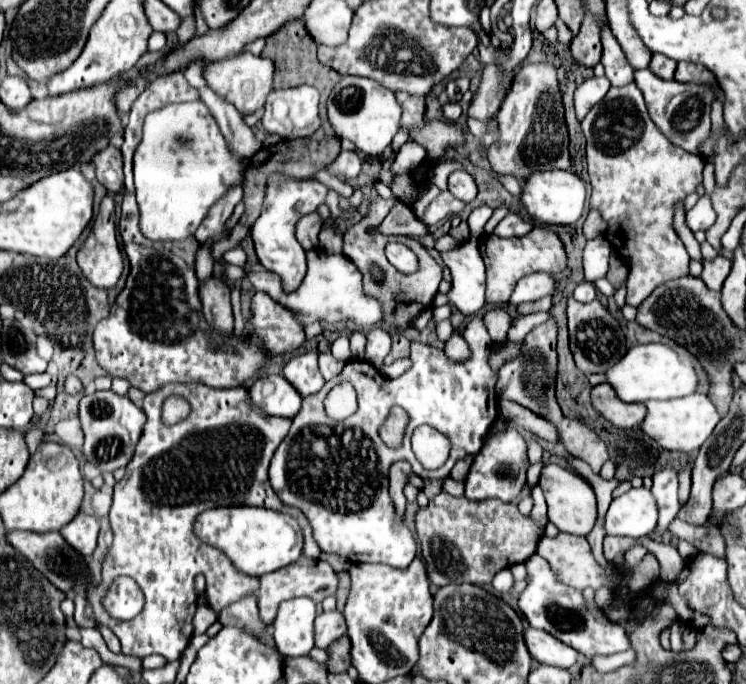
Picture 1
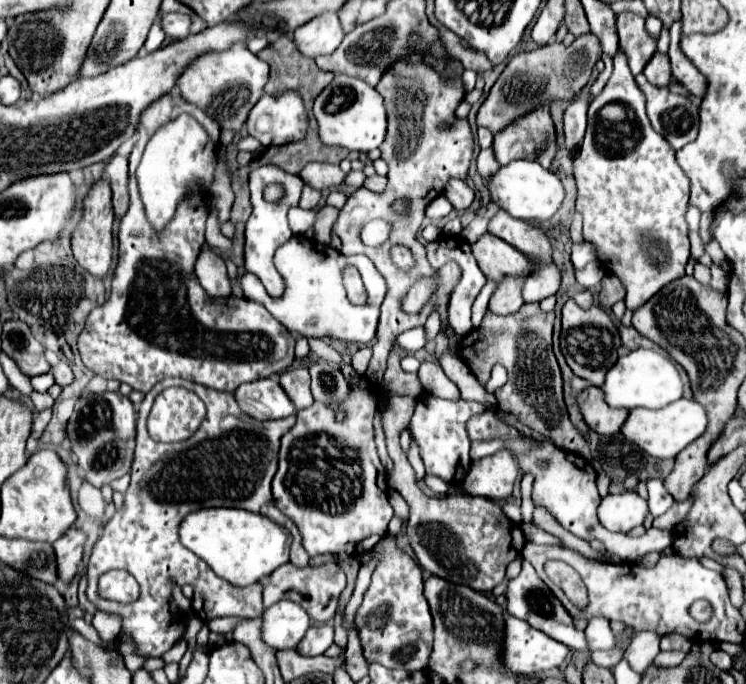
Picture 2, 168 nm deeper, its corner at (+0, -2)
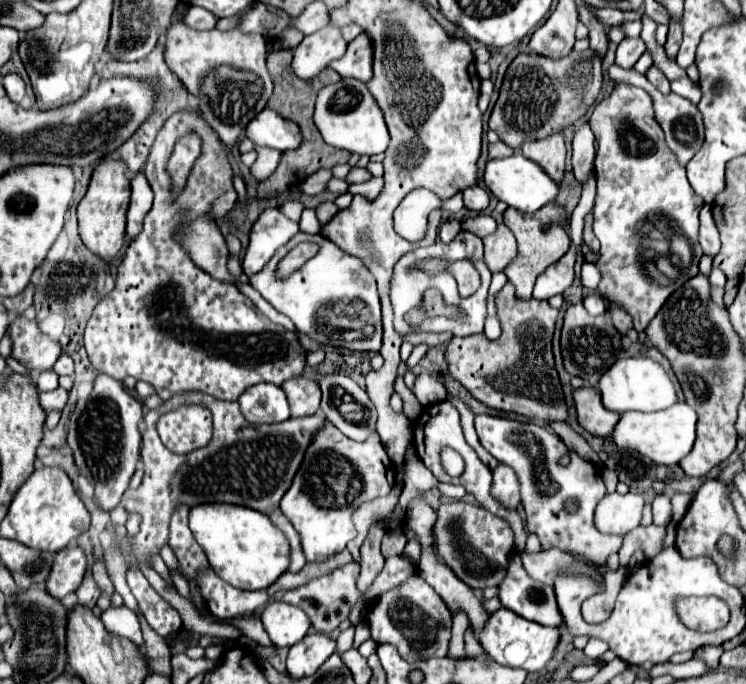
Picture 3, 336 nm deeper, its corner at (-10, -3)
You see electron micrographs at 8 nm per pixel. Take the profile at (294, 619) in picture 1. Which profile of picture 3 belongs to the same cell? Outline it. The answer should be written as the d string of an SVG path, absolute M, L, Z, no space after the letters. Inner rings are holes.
M274 600L270 602L262 614L260 620L264 624L264 630L268 632L270 640L282 648L282 646L294 646L296 642L300 642L308 628L310 628L310 620L306 618L304 610L298 610L296 606L290 606L282 600Z

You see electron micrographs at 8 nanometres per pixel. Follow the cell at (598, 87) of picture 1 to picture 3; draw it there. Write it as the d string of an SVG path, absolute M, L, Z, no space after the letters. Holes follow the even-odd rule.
M582 124L576 130L572 142L572 168L580 184L584 184L590 178L592 162L594 162L594 134L588 124Z

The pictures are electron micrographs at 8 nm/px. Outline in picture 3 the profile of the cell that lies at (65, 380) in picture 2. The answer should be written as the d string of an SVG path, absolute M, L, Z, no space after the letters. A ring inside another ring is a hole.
M62 354L62 356L56 360L56 364L54 364L54 372L56 372L58 376L64 376L64 374L74 376L74 362L72 362L72 358L70 358L68 354Z

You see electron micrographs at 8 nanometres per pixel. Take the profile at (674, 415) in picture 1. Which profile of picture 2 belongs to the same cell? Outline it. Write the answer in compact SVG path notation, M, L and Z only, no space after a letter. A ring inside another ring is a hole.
M678 399L662 409L632 409L628 415L628 421L622 425L622 433L626 439L642 447L648 455L656 459L672 459L676 457L682 449L686 449L692 441L704 435L708 425L708 415L706 409L694 401L694 399Z

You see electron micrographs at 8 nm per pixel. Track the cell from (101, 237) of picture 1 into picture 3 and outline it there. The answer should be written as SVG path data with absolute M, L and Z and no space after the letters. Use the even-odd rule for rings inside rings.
M104 158L92 174L88 192L78 204L78 226L82 242L98 254L102 260L110 260L118 254L124 244L124 230L126 230L126 212L130 204L130 178L128 166L124 160Z

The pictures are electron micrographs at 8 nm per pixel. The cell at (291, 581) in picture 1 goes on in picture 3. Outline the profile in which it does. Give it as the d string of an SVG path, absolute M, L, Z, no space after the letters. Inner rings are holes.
M350 562L342 568L336 568L332 574L328 576L322 576L322 578L316 578L312 582L308 582L306 586L300 586L300 588L294 588L294 590L288 590L282 600L288 602L288 604L294 604L298 608L302 608L308 618L310 618L310 624L316 632L322 632L322 634L332 634L334 630L338 630L340 622L348 618L350 610L354 608L354 604L358 602L360 598L360 590L356 586L356 580L358 580L358 574L360 574L360 564L356 562Z

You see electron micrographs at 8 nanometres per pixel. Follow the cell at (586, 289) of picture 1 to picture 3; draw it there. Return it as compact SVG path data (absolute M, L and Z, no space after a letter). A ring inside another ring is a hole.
M592 294L592 296L588 296L588 298L584 300L584 308L586 308L592 316L600 316L600 314L606 312L606 302L604 302L602 296Z

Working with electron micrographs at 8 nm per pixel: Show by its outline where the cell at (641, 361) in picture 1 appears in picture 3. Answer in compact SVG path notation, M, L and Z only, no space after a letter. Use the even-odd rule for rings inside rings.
M638 356L638 358L620 358L602 374L598 380L598 390L602 394L602 404L612 410L612 412L656 412L656 410L666 410L668 406L676 404L676 386L664 372L664 368L654 362L652 358Z

